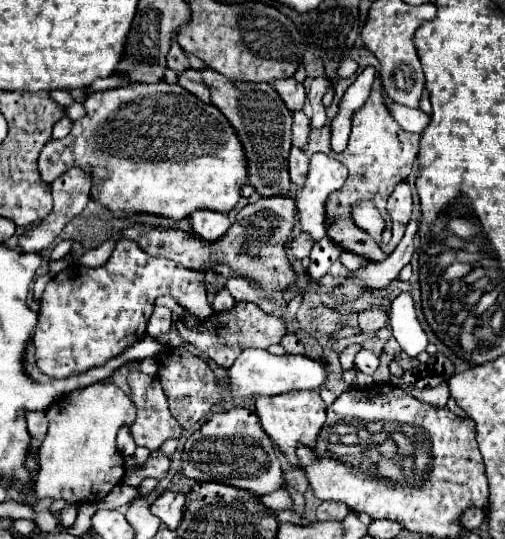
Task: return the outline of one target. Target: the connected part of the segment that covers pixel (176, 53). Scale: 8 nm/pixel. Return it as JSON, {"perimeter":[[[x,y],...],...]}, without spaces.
{"perimeter":[[[172,40],[172,48],[168,52],[168,68],[174,70],[176,74],[180,74],[180,72],[184,72],[184,70],[190,68],[186,54],[184,54],[184,50],[180,48],[180,44],[176,40]]]}

